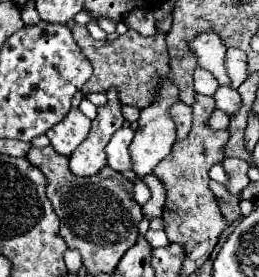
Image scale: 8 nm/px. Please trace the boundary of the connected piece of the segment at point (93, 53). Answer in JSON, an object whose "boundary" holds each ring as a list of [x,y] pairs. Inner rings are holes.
{"boundary":[[[74,25],[72,35],[76,43],[84,51],[86,57],[90,57],[90,63],[94,67],[94,75],[86,81],[82,87],[82,95],[86,97],[88,93],[98,93],[98,91],[108,91],[108,89],[118,89],[118,97],[126,105],[134,105],[144,109],[156,99],[156,89],[162,81],[162,77],[168,75],[168,53],[166,53],[166,41],[164,33],[156,31],[150,37],[140,35],[134,29],[128,29],[124,35],[112,39],[112,41],[96,41],[90,37],[88,29],[84,25]]]}

